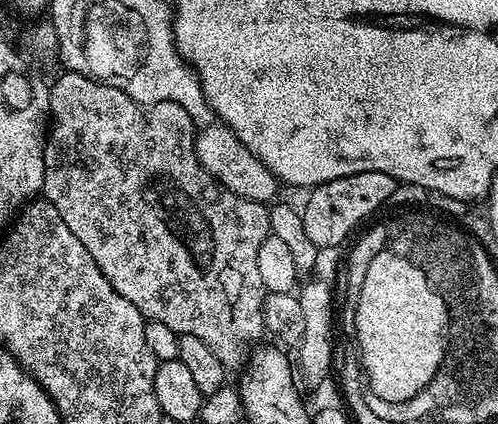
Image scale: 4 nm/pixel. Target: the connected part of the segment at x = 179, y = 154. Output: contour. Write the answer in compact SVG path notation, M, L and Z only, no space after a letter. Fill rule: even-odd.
M63 70L63 75L50 88L50 113L48 116L48 134L44 140L44 181L41 194L45 202L52 204L56 213L76 233L80 245L88 249L92 261L104 273L104 277L136 309L140 309L142 318L160 325L168 325L177 335L191 335L200 337L216 357L227 369L241 368L251 354L252 345L259 342L264 335L266 321L264 319L264 301L268 294L264 281L260 281L260 265L256 260L260 258L260 245L264 245L267 235L270 234L270 213L265 203L248 201L228 188L222 186L213 175L209 175L200 165L198 154L194 148L196 138L196 124L192 117L188 117L188 109L184 105L176 105L172 101L160 101L149 105L139 105L128 93L116 89L107 83L99 83L89 75L82 75L79 71Z

